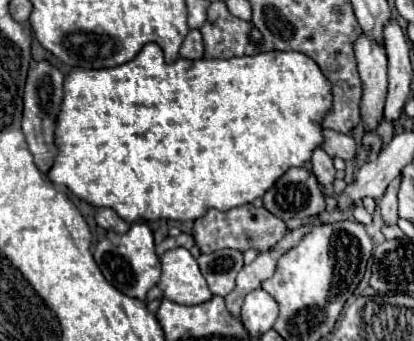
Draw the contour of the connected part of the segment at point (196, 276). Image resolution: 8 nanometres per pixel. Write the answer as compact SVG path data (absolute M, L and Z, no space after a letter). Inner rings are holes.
M173 248L161 256L159 288L165 298L185 306L203 304L213 298L197 260L185 248Z

